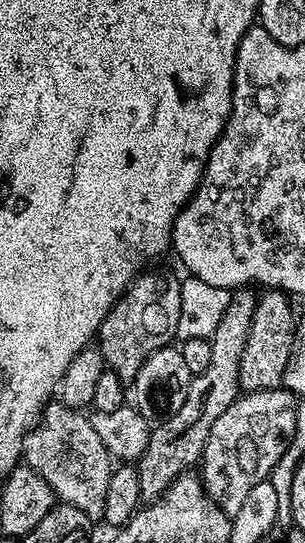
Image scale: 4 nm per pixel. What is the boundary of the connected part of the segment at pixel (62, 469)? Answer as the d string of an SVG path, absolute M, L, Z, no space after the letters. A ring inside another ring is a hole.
M60 401L46 403L40 419L25 437L24 462L51 485L56 498L75 509L83 509L90 521L105 518L107 483L113 472L111 456L99 439L90 420L80 410L65 407Z

